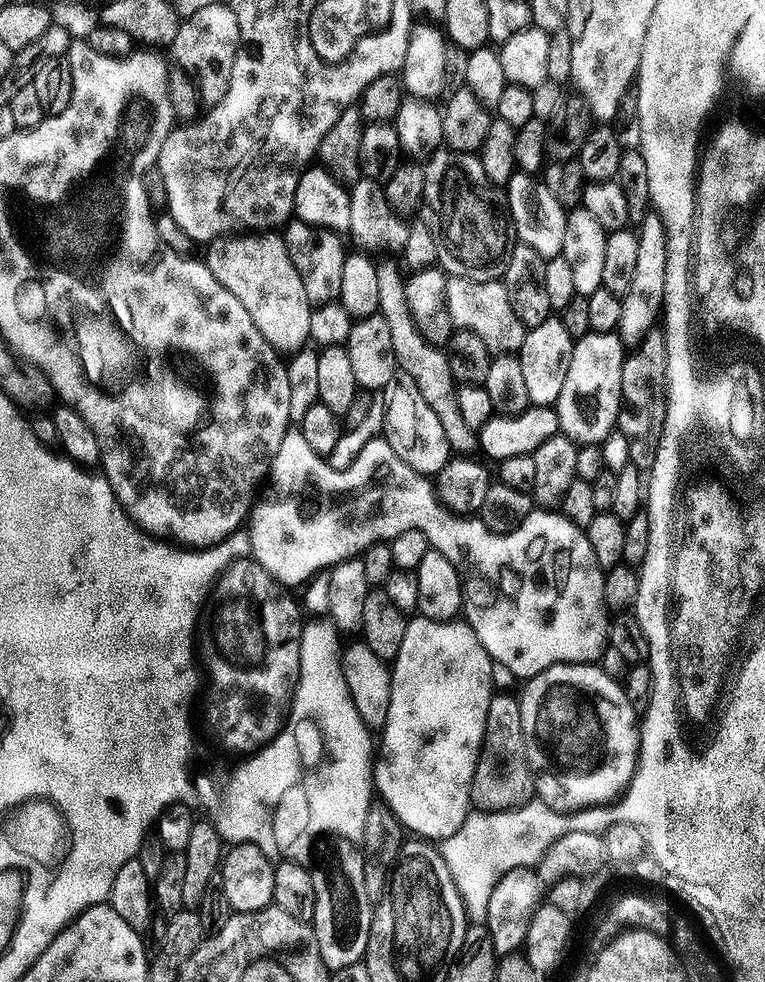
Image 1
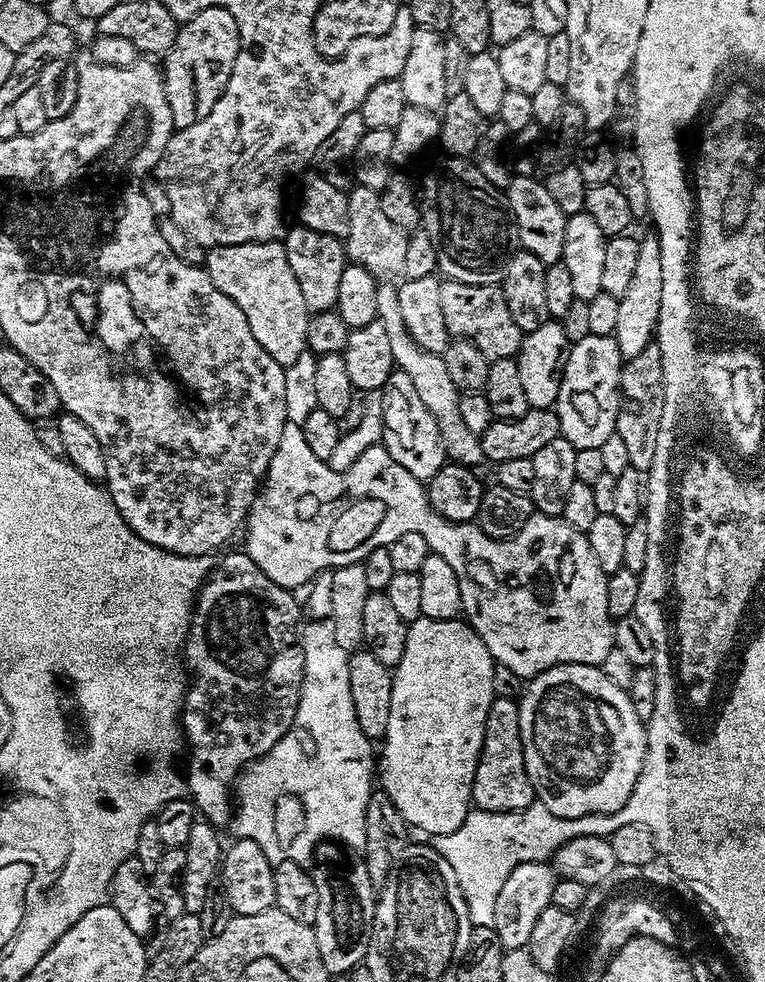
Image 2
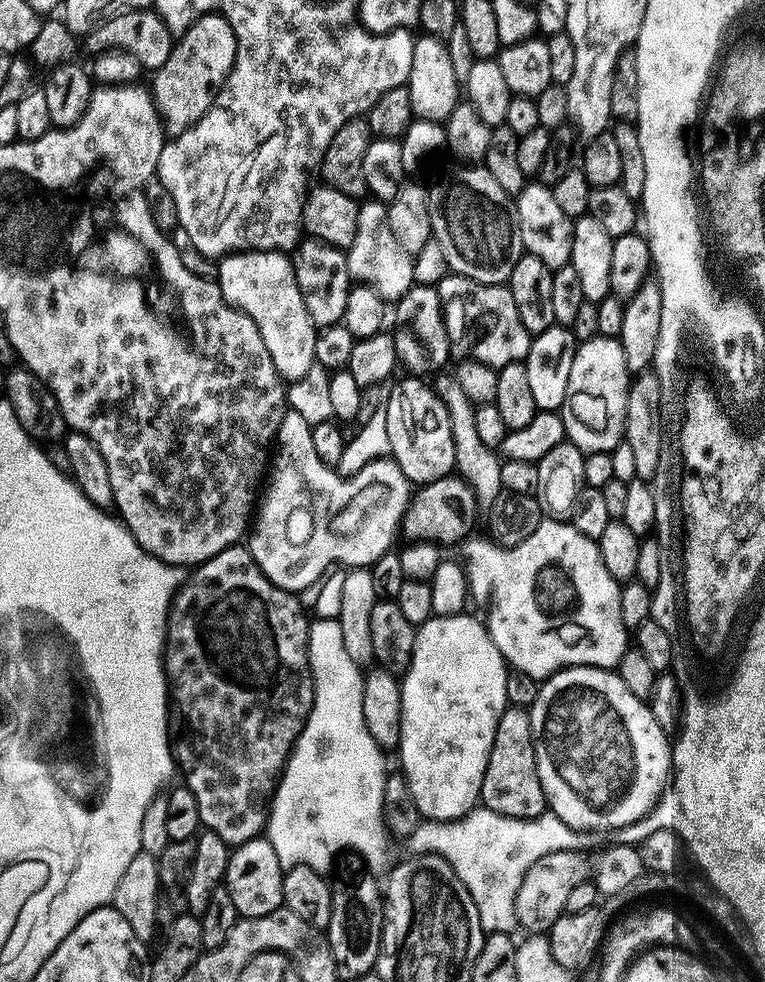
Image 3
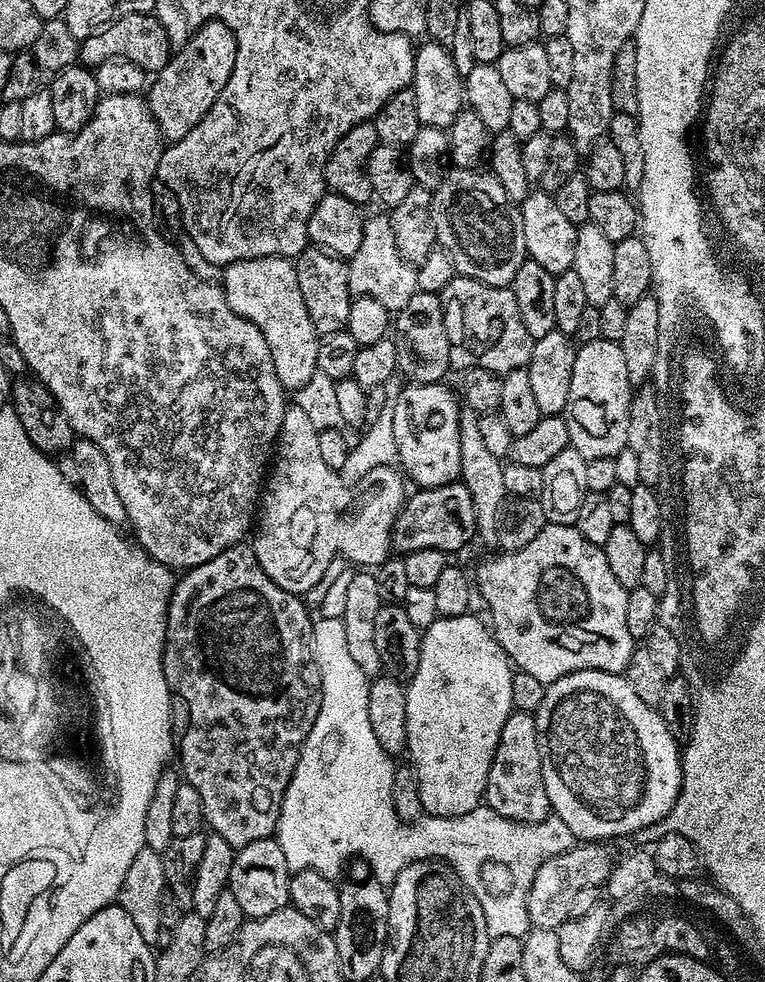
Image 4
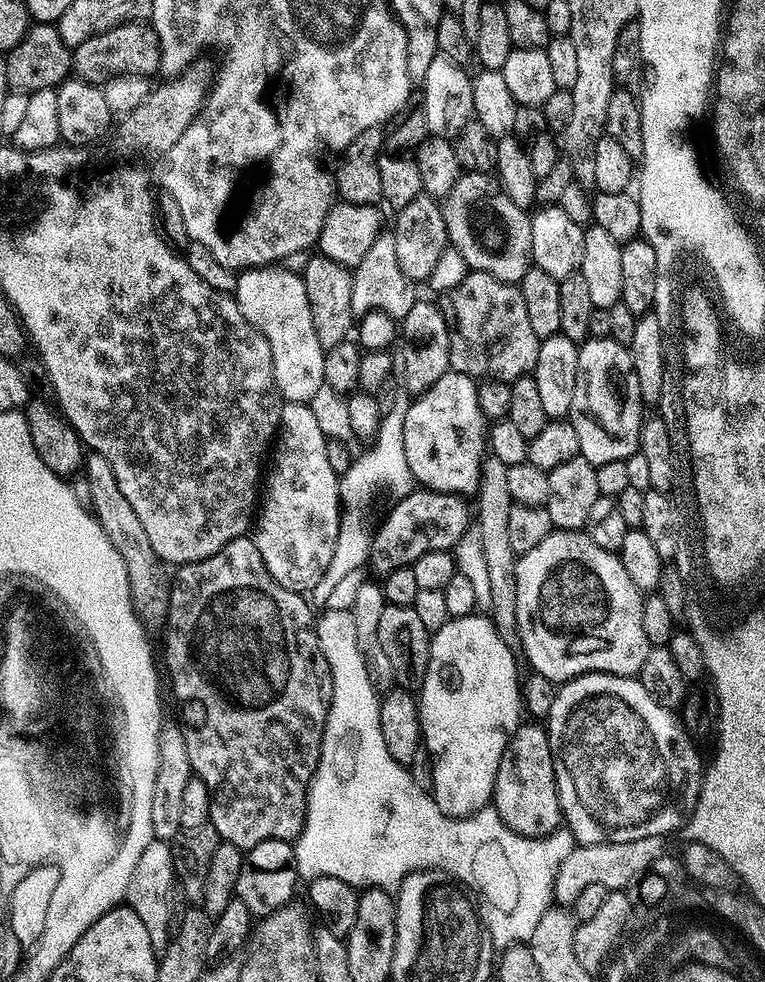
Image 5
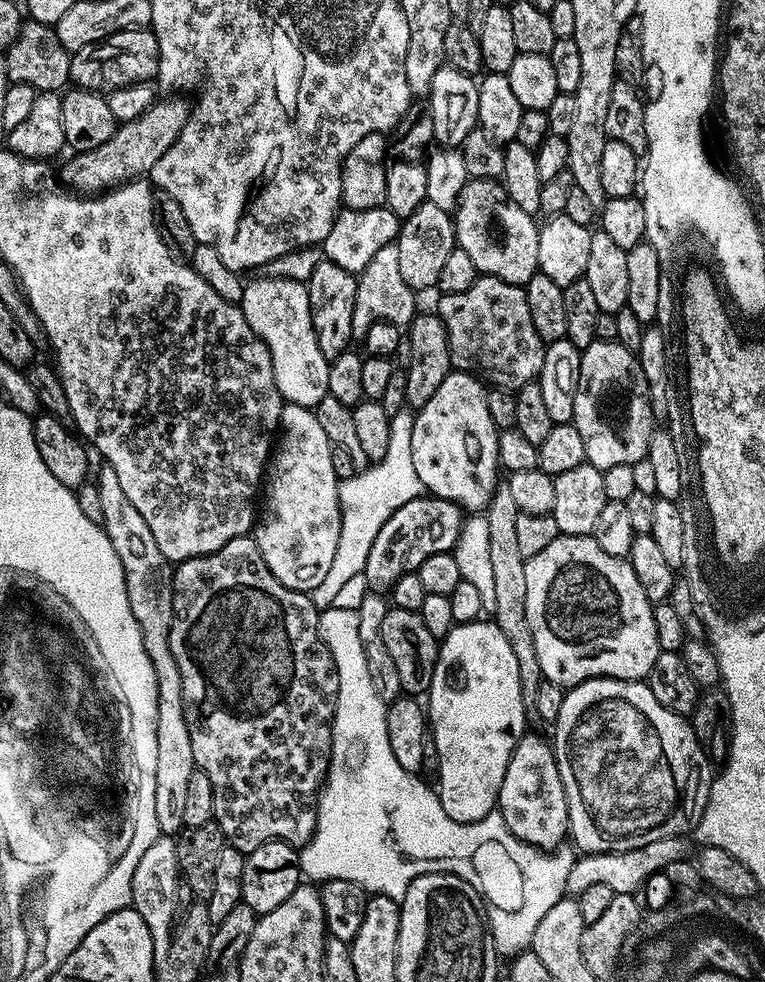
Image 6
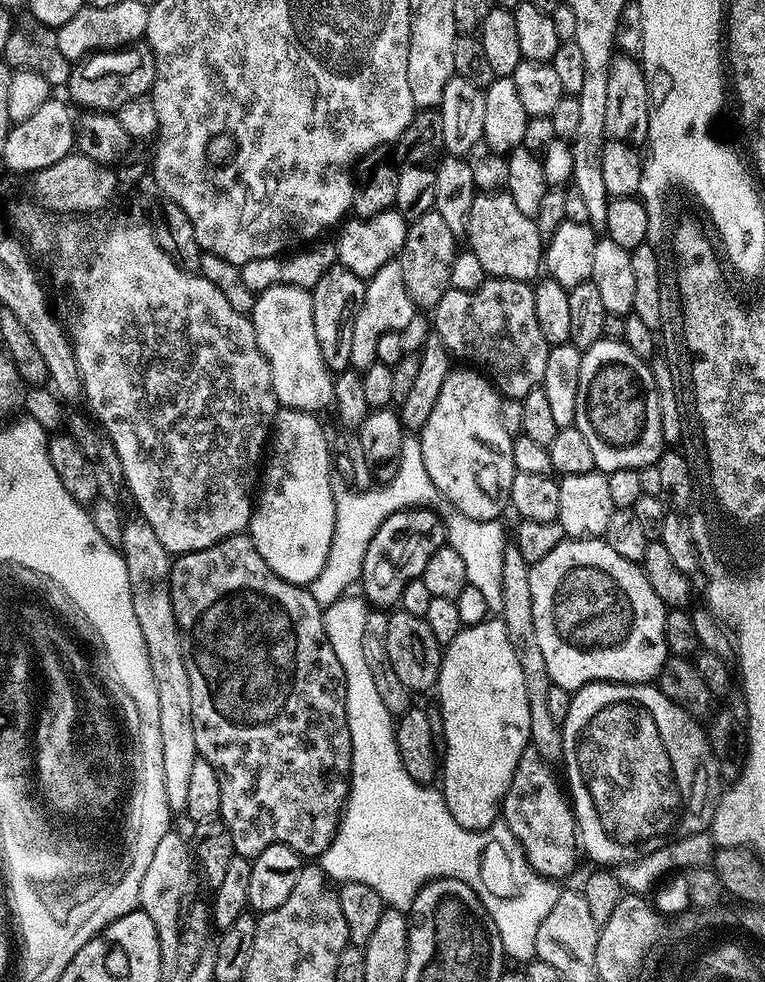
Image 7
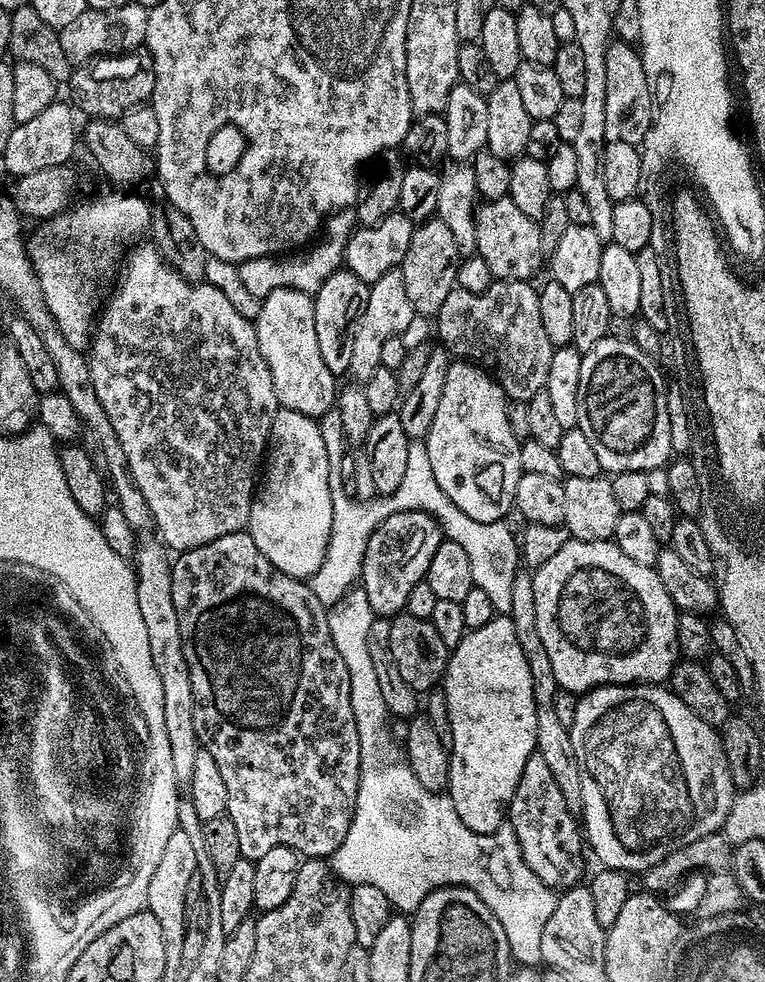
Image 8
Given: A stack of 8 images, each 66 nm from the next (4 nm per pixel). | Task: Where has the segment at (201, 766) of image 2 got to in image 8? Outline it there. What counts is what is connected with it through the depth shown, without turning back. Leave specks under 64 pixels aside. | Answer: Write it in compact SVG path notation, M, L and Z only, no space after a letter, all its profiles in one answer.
M244 530L235 532L234 534L226 534L214 542L192 548L188 552L179 553L179 555L171 561L171 565L174 610L178 610L178 626L182 630L182 646L186 654L186 666L190 670L190 686L194 690L194 730L200 739L201 749L208 752L210 758L214 758L214 762L218 762L218 774L222 774L222 778L226 782L226 806L228 807L226 815L234 822L234 830L238 830L238 846L240 847L241 857L255 862L258 858L262 858L262 854L266 854L266 850L274 850L274 846L292 848L304 858L332 857L338 850L338 846L342 846L342 842L346 838L346 830L350 830L352 811L356 808L356 795L358 794L358 786L360 785L360 743L358 742L358 726L354 718L354 706L350 702L350 674L347 673L346 664L342 660L342 655L338 654L338 649L334 646L334 639L330 634L330 626L327 625L328 613L326 606L322 602L318 602L318 598L312 592L311 583L305 582L303 579L290 577L286 573L283 573L282 570L274 567L267 560L266 555L258 550L254 538Z

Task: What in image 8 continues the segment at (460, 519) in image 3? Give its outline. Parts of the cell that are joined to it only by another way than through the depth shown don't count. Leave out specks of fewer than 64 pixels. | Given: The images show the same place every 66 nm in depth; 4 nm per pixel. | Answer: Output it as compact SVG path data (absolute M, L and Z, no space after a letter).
M395 512L373 530L359 583L377 617L391 618L407 609L410 590L427 577L430 558L434 558L441 539L440 524L429 512Z

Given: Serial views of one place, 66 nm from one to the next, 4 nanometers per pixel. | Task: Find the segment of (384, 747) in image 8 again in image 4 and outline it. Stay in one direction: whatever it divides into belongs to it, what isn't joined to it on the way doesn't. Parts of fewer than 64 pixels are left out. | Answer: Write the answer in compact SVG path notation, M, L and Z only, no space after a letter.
M366 674L362 676L324 676L320 679L320 709L318 710L318 718L314 718L314 726L310 730L306 742L300 745L300 757L296 763L296 771L292 773L292 781L288 784L288 788L284 792L284 797L280 803L280 819L276 821L274 833L275 839L279 840L282 846L282 854L286 854L289 873L301 872L309 868L323 876L336 878L339 877L338 874L343 870L344 863L351 856L361 856L362 859L368 860L373 874L384 883L384 886L391 886L398 878L398 874L406 866L410 866L419 860L443 860L444 863L449 864L456 871L458 878L472 891L474 898L478 898L478 902L482 906L482 914L486 918L486 930L489 937L519 936L523 938L527 936L530 931L528 923L528 895L530 894L530 886L534 882L534 874L538 874L538 868L542 866L542 862L546 862L550 857L562 854L568 848L573 847L574 837L570 826L566 826L566 822L562 822L554 814L549 816L548 819L543 820L540 824L519 824L513 820L502 818L495 810L487 806L475 808L472 812L467 812L461 816L430 816L424 814L421 815L421 820L416 820L413 824L403 824L400 821L399 814L396 813L396 804L392 801L393 757L388 756L386 750L382 750L382 746L378 746L378 738L374 738L374 730L370 726L369 683L370 678Z

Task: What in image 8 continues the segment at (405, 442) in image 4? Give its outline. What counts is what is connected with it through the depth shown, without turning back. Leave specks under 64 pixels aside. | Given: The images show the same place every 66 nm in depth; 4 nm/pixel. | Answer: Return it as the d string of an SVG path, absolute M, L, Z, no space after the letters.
M471 362L449 363L446 374L446 387L442 390L442 399L438 402L438 411L434 413L434 423L430 426L430 434L426 437L430 470L434 470L434 478L438 486L474 522L503 521L504 515L513 511L520 477L520 446L514 430L510 430L508 417L509 399L500 389L499 384L484 371Z

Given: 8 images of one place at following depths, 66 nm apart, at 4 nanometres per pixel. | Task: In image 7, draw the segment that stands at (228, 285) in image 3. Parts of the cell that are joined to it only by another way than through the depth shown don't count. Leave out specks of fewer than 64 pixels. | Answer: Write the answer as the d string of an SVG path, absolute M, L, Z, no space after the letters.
M289 284L267 288L256 296L250 319L258 338L258 346L270 366L277 405L298 411L322 413L324 407L332 404L334 376L329 372L326 362L322 362L322 350L318 350L311 291Z

